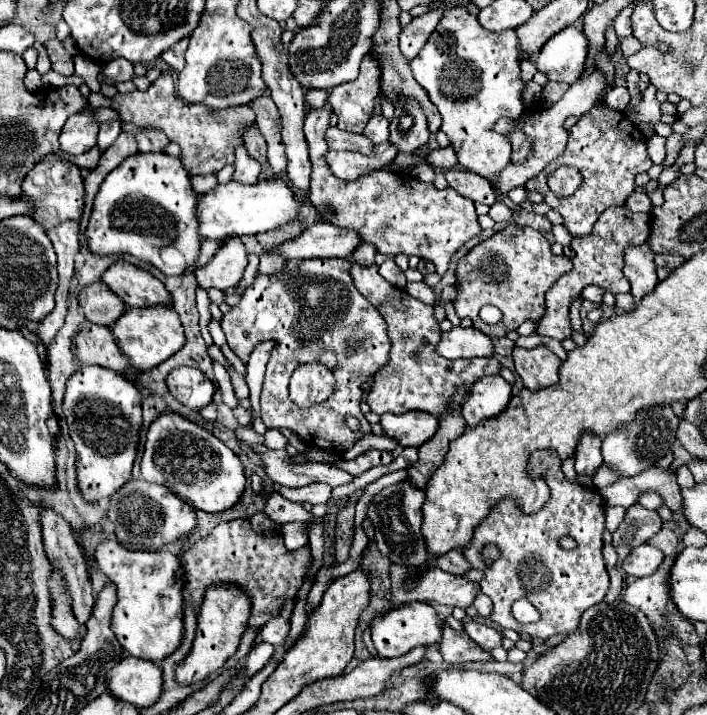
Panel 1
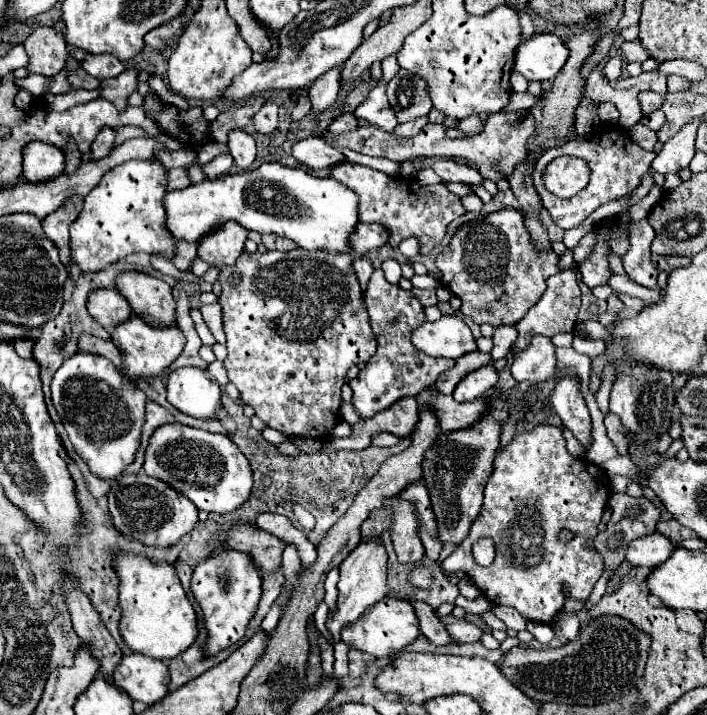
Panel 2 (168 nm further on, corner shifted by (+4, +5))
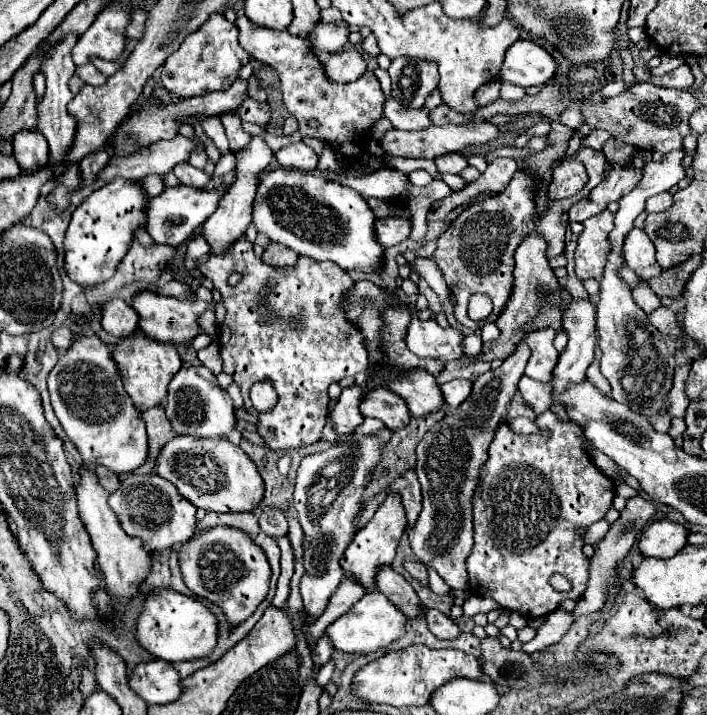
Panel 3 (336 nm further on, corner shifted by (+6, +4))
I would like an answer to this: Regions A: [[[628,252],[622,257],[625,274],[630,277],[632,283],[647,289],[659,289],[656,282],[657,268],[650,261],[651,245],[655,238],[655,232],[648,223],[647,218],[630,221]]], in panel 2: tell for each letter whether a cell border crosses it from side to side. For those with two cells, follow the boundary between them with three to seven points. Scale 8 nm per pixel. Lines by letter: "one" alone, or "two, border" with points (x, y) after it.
A: one

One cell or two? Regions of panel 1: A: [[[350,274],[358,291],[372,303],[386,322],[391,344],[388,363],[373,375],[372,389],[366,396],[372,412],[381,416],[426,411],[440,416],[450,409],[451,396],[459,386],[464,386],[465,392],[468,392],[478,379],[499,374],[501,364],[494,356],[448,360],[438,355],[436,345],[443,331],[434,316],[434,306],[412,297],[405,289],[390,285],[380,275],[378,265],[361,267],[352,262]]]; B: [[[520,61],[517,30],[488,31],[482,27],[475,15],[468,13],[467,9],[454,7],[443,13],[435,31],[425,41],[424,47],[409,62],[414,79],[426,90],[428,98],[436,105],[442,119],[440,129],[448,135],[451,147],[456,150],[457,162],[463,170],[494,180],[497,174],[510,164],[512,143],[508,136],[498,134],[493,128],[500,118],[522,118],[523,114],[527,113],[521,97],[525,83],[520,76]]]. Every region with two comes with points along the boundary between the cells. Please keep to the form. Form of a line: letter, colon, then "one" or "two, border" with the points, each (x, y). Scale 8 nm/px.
A: one
B: one

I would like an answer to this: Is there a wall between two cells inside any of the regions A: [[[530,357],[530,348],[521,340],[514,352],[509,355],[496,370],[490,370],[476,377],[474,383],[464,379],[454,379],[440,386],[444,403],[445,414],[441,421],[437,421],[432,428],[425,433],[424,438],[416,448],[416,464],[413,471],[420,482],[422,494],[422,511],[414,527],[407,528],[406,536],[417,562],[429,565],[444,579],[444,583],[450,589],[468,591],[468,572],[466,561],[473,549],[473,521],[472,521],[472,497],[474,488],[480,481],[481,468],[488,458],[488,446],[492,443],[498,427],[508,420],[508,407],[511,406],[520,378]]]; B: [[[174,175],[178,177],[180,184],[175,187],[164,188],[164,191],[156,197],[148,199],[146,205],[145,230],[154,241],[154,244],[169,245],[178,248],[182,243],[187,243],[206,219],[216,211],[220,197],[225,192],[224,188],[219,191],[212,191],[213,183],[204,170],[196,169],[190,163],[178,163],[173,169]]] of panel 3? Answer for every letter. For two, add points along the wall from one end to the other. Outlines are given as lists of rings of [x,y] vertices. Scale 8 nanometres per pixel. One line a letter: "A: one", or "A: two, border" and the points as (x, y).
A: two, border (473, 383), (469, 395), (457, 407), (446, 409)
B: two, border (180, 184), (193, 186), (198, 189), (210, 188)

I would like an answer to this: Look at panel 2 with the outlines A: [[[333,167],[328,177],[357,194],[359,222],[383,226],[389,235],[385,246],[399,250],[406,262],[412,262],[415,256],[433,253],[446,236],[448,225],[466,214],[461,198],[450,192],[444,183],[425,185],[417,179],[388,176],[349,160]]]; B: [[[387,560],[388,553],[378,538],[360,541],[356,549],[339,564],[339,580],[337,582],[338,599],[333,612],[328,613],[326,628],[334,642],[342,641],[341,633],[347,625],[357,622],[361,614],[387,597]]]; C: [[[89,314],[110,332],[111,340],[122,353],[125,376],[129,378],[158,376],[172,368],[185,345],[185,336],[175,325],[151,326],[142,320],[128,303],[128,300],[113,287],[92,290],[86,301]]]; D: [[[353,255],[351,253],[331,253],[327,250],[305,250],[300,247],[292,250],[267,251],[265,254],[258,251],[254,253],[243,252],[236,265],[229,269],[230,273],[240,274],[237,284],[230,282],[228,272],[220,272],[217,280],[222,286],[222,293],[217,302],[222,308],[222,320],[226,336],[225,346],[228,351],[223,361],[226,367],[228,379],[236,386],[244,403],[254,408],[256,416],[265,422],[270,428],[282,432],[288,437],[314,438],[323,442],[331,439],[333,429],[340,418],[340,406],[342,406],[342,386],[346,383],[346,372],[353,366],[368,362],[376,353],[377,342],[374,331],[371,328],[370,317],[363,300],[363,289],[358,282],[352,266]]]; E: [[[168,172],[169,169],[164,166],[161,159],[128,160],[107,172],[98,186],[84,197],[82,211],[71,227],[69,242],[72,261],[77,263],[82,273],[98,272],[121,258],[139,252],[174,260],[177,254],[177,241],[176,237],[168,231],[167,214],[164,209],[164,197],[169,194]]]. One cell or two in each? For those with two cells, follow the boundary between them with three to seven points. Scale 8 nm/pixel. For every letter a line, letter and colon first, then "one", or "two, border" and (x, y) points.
A: two, border (397, 248), (404, 239), (414, 238), (418, 245), (419, 254)
B: one
C: two, border (132, 312), (120, 323), (114, 325), (110, 331)
D: one
E: one

